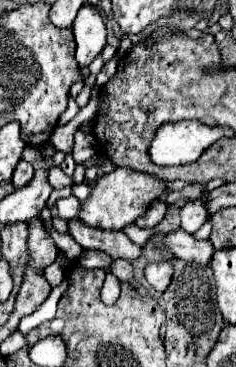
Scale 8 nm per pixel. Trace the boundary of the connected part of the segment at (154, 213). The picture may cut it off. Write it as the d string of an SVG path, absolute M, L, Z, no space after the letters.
M155 200L155 204L151 204L151 208L147 208L147 212L143 216L139 216L139 220L135 220L135 224L141 228L153 228L163 220L165 210L167 210L167 206L161 200Z

